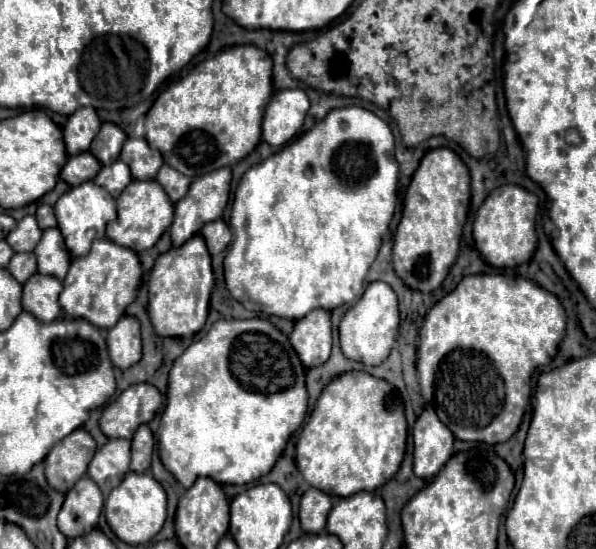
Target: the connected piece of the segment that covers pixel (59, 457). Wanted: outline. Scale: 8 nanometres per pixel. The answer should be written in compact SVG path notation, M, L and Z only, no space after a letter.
M77 428L73 434L69 434L69 438L57 442L57 446L53 446L45 458L45 476L49 486L63 494L69 492L87 472L95 448L95 440L83 428Z

